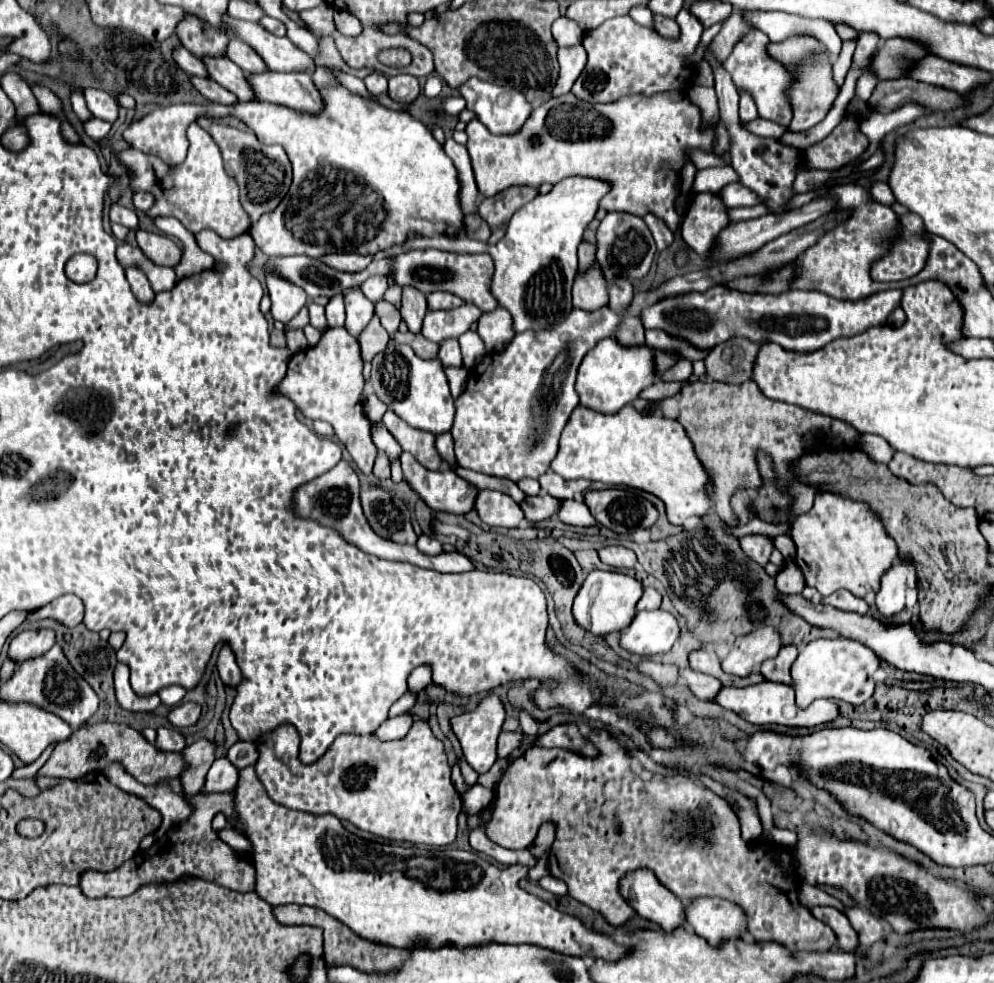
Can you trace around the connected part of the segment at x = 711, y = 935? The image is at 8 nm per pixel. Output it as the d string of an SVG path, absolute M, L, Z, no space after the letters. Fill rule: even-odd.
M696 897L684 907L688 927L702 935L710 945L722 939L736 939L746 931L744 911L720 897Z

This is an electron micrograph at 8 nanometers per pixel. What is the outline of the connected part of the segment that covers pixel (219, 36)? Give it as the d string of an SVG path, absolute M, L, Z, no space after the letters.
M186 17L178 25L176 33L178 33L182 45L198 59L226 55L230 37L224 31L210 27L206 21L200 21L198 17Z

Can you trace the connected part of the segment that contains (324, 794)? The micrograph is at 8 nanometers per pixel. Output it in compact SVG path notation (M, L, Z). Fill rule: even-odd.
M418 719L412 723L408 735L396 741L380 741L376 733L370 735L338 735L334 739L330 751L318 759L318 763L304 765L298 759L298 733L294 727L284 723L274 731L260 735L256 739L258 747L258 763L256 773L262 781L268 797L284 805L288 809L300 809L314 815L332 813L338 819L348 819L362 831L370 831L380 837L410 841L416 845L432 845L442 847L450 845L456 839L456 819L462 809L462 795L450 781L450 765L444 753L442 741L432 733L426 719Z

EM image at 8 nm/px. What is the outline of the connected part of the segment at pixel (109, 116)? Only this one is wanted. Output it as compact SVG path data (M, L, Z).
M82 89L88 109L94 117L102 121L116 121L118 119L118 103L104 91L104 89Z

